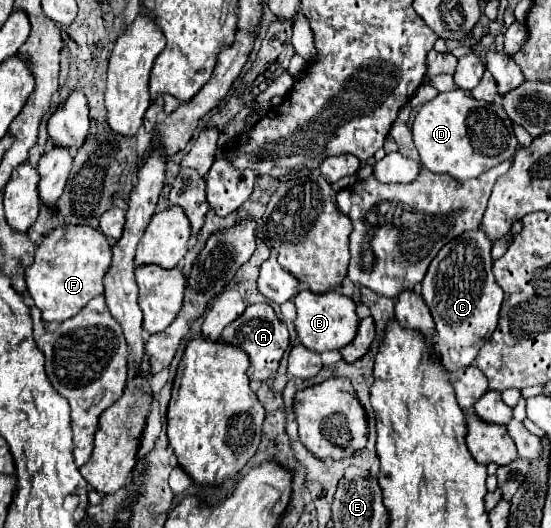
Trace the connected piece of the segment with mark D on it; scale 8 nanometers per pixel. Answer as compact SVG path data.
M463 90L441 92L433 100L423 104L419 114L415 116L411 132L413 132L413 142L415 142L419 156L421 156L421 166L425 166L427 170L431 170L435 174L449 174L455 180L477 178L485 170L489 170L505 160L511 160L517 146L519 146L515 132L513 132L513 122L509 120L505 110L499 104L475 100L475 98L467 96Z

